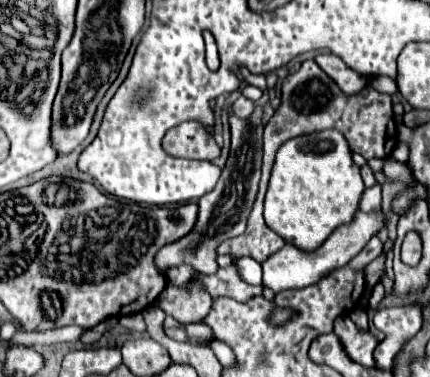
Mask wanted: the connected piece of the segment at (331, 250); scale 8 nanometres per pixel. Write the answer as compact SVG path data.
M358 212L350 226L340 226L338 230L334 230L334 234L330 234L330 238L318 250L314 250L314 254L306 254L304 250L298 250L296 246L286 244L282 250L274 252L270 260L262 262L264 286L278 294L282 290L306 288L306 286L322 280L332 270L336 270L336 268L344 266L346 262L350 262L366 246L366 242L384 226L384 222L386 222L386 214L384 212L380 212L380 214Z

